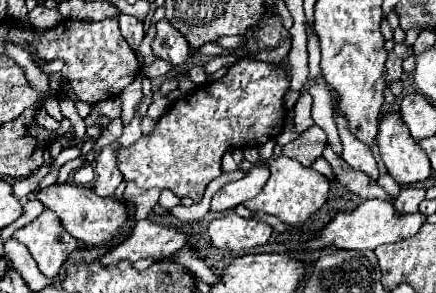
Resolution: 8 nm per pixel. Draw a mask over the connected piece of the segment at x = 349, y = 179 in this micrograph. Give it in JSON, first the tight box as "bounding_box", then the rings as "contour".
{"bounding_box":[323,145,393,203],"contour":[[[325,145],[325,151],[323,151],[323,153],[325,153],[325,159],[329,161],[329,165],[331,165],[331,169],[333,169],[335,179],[337,179],[343,187],[347,187],[347,189],[353,191],[355,195],[359,195],[363,201],[369,199],[369,197],[379,197],[379,199],[387,199],[387,201],[393,203],[391,195],[387,195],[377,183],[371,183],[371,179],[369,179],[365,173],[349,169],[349,165],[347,165],[341,157],[337,157],[337,155],[333,153],[331,145]]]}

